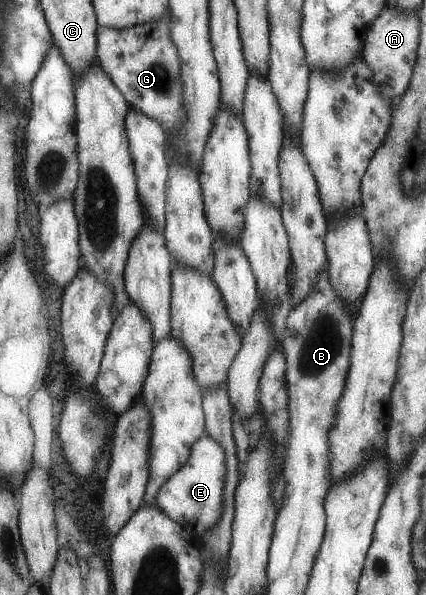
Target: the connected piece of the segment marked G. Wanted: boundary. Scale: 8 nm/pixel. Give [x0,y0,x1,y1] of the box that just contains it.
[96,17,185,138]

